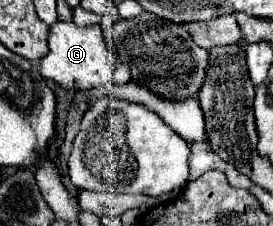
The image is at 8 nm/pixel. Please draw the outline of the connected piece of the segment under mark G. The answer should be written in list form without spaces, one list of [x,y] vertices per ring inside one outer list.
[[[56,22],[50,26],[48,36],[50,52],[40,60],[40,74],[46,80],[54,80],[64,88],[72,90],[90,90],[112,80],[112,72],[116,68],[116,54],[110,48],[110,42],[104,40],[104,32],[100,24],[78,26],[74,22]]]

